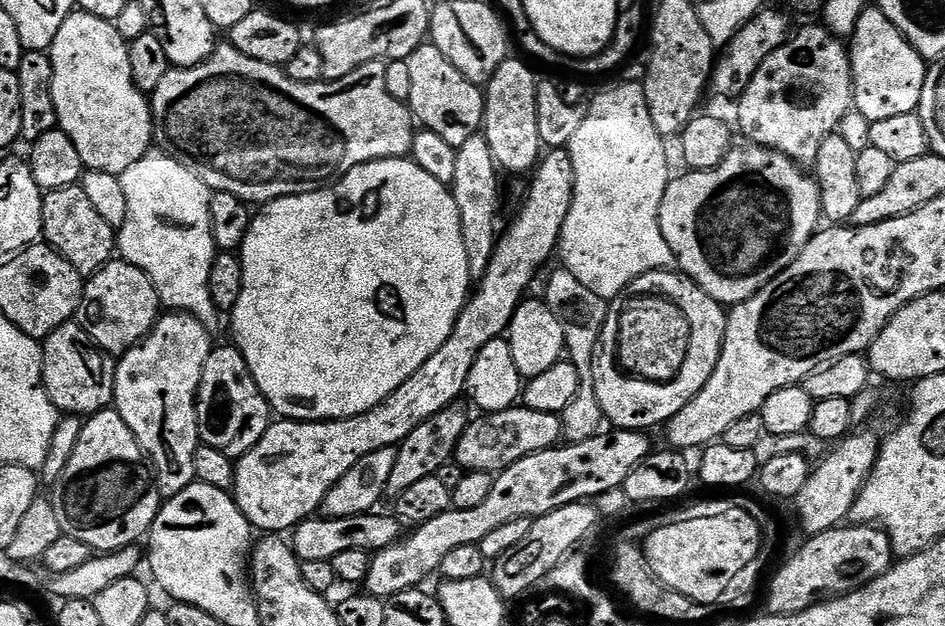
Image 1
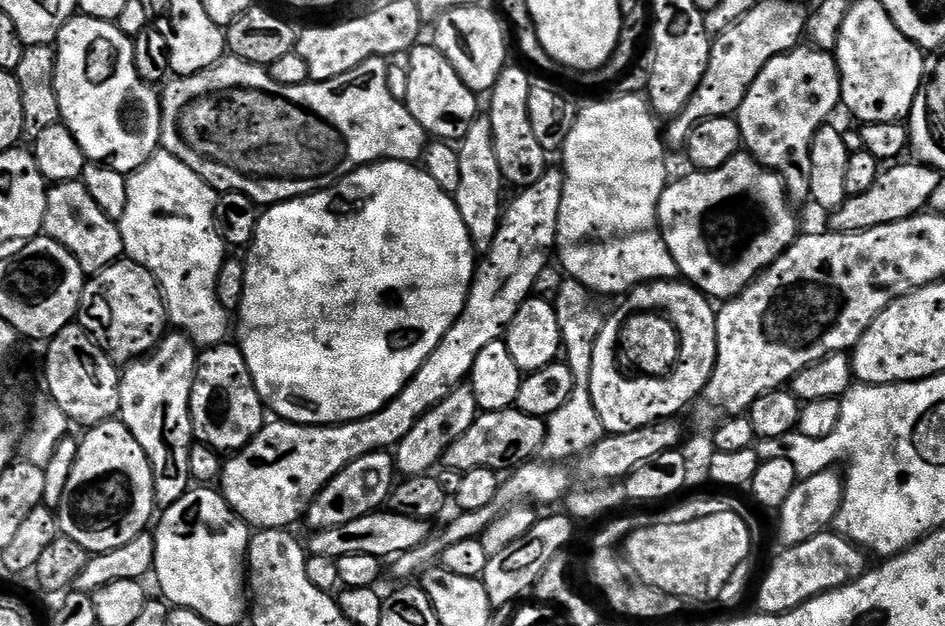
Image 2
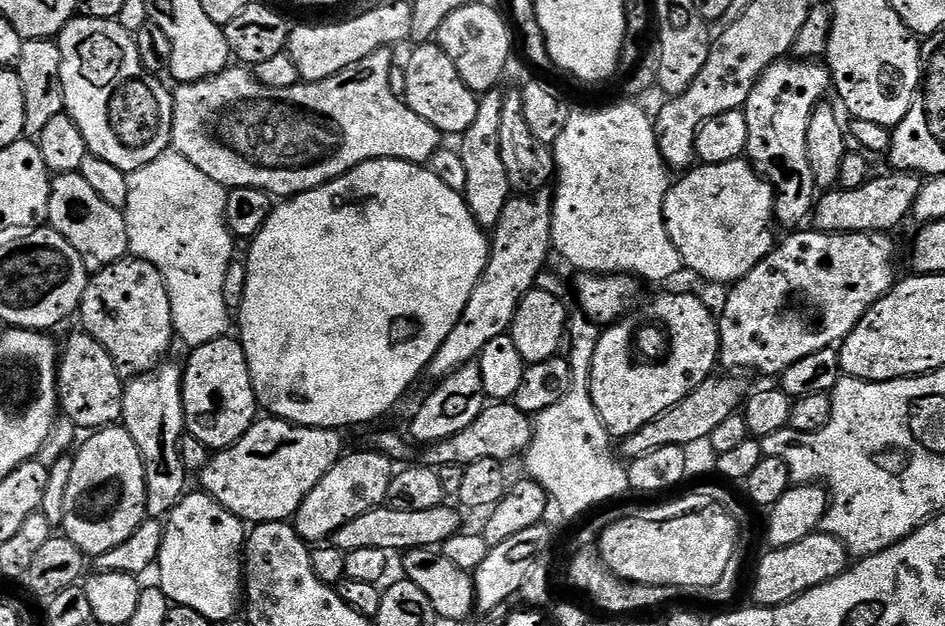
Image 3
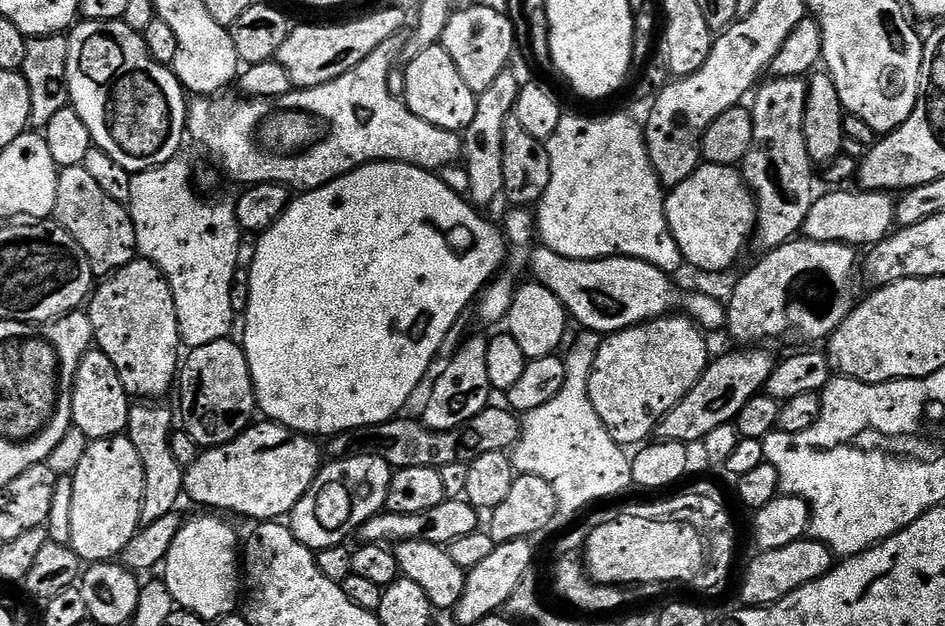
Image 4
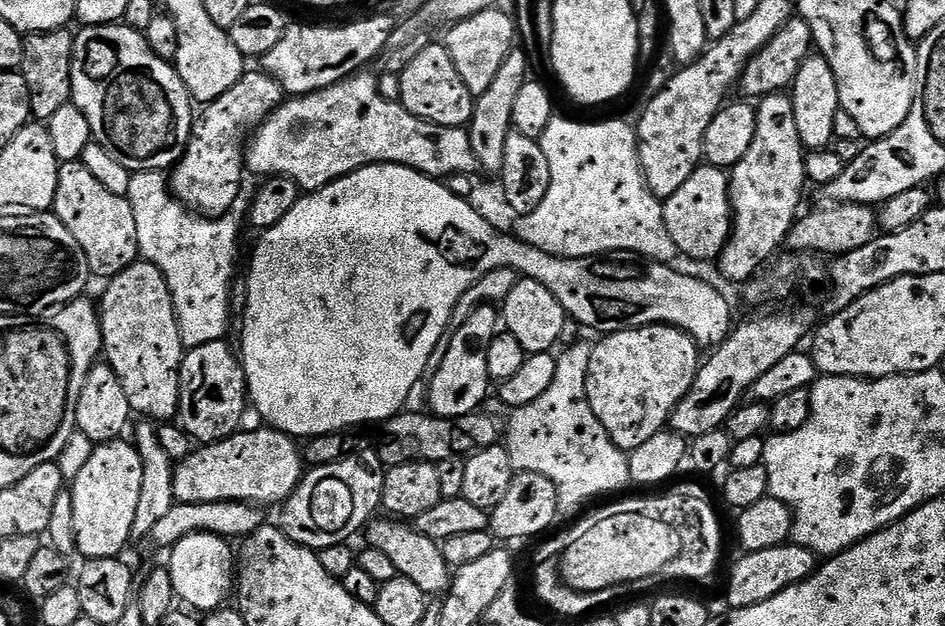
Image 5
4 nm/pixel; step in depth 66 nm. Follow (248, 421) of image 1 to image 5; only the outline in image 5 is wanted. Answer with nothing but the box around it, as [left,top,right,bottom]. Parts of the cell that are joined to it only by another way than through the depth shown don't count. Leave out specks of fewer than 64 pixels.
[178,339,249,445]

